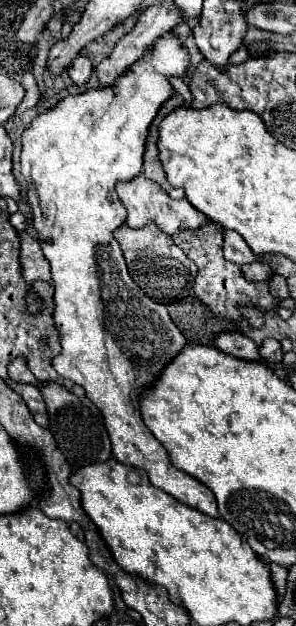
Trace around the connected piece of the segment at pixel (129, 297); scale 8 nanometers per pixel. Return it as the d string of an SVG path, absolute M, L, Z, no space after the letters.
M170 33L162 35L156 43L154 43L154 53L150 59L144 59L144 61L138 61L136 67L130 67L126 73L122 73L122 77L114 83L114 87L98 87L98 89L90 89L82 95L70 95L70 97L64 97L56 107L52 107L50 111L42 113L40 117L36 117L32 121L32 125L24 131L22 135L22 157L20 157L20 163L22 163L22 175L26 179L32 181L32 189L28 189L26 197L28 197L28 207L32 209L32 227L36 229L36 239L44 251L44 257L48 259L50 263L50 273L52 273L52 285L54 285L54 313L52 313L52 321L54 321L54 327L56 331L60 333L60 345L62 345L62 353L52 361L52 367L58 371L60 377L64 379L70 379L74 383L78 383L80 387L84 387L86 391L86 397L90 401L94 401L94 405L102 411L104 415L104 425L106 425L106 431L110 435L110 441L112 441L112 455L120 461L120 463L126 463L130 467L136 467L136 469L144 469L152 481L152 485L160 487L162 491L166 491L168 495L172 495L174 499L178 499L180 503L186 503L188 507L194 507L198 509L200 513L216 519L218 517L218 509L216 509L216 501L214 501L214 493L210 493L210 489L200 483L198 479L194 479L192 475L176 469L170 459L168 459L168 453L164 451L164 447L154 439L154 435L146 429L146 425L142 423L142 417L140 417L140 409L138 409L138 393L140 389L148 387L154 383L154 379L158 377L158 373L162 371L162 367L172 359L176 357L176 353L186 345L186 339L182 337L182 333L178 331L178 327L172 323L168 311L164 305L158 305L154 303L150 297L146 297L146 293L142 293L142 289L138 289L138 285L130 279L128 275L128 269L126 269L126 263L124 263L124 257L122 257L122 251L120 251L120 245L118 241L112 237L114 229L118 229L124 221L126 221L126 209L124 205L118 201L118 195L114 191L114 185L118 181L130 181L134 179L140 171L142 171L142 155L144 155L144 141L146 141L146 135L148 135L148 125L152 123L152 119L156 117L160 105L172 95L172 85L168 83L168 77L180 77L184 75L184 71L188 69L188 63L190 63L190 57L188 57L188 51L182 47L182 43L178 43Z

